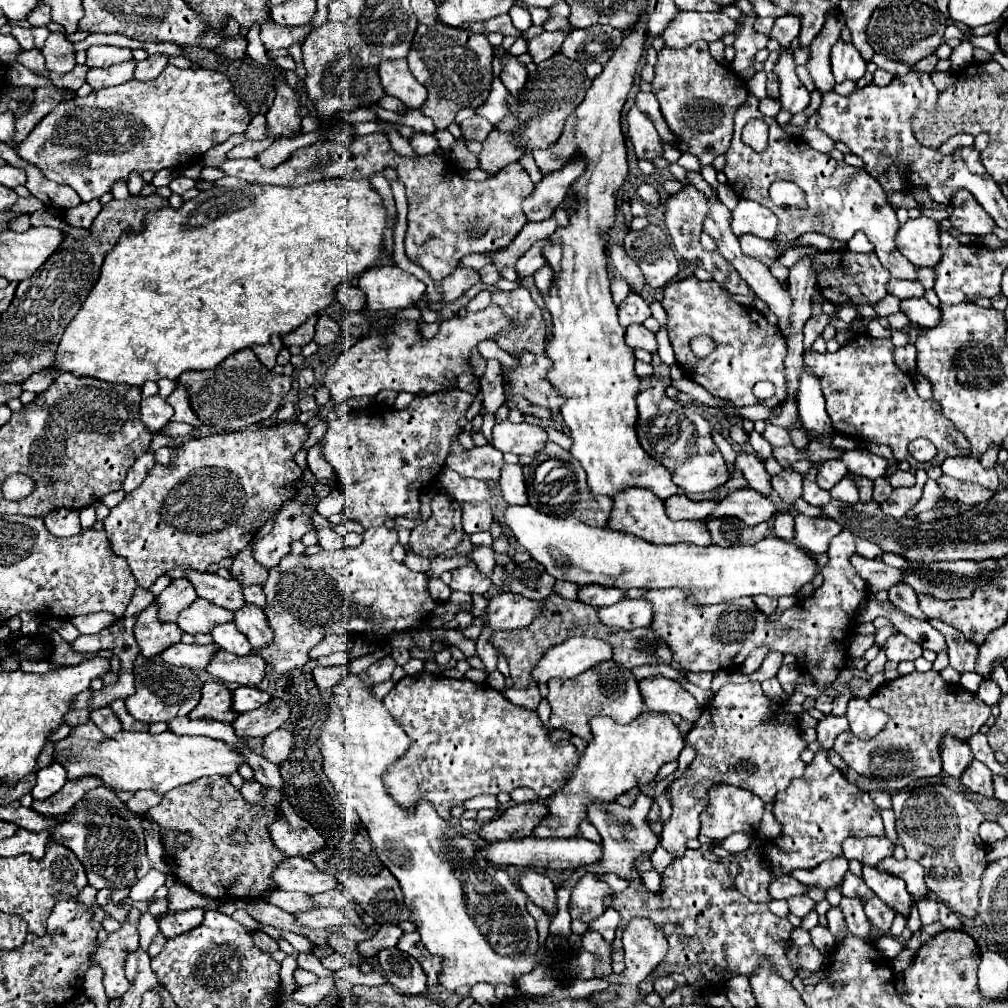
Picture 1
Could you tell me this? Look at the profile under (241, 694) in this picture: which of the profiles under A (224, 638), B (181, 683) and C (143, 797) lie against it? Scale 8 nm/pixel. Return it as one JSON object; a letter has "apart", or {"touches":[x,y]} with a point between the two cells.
{"A":"apart","B":"apart","C":"apart"}

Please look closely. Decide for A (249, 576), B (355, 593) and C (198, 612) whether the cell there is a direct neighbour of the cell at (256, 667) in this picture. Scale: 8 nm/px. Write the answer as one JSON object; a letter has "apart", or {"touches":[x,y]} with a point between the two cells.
{"A":"apart","B":{"touches":[262,658]},"C":"apart"}

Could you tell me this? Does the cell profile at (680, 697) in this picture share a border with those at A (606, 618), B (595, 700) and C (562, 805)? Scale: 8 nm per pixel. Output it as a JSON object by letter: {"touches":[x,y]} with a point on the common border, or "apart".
{"A":"apart","B":{"touches":[641,695]},"C":{"touches":[658,710]}}

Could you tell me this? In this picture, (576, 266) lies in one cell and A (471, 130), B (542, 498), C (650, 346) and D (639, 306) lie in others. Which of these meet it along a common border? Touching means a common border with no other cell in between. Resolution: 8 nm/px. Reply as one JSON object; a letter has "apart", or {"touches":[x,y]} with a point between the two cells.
{"A":"apart","B":{"touches":[586,477]},"C":{"touches":[625,341]},"D":{"touches":[618,319]}}

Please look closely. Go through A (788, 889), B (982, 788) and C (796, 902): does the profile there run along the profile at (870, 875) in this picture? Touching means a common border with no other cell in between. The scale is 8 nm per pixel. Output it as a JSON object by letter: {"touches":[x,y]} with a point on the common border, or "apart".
{"A":"apart","B":"apart","C":"apart"}

